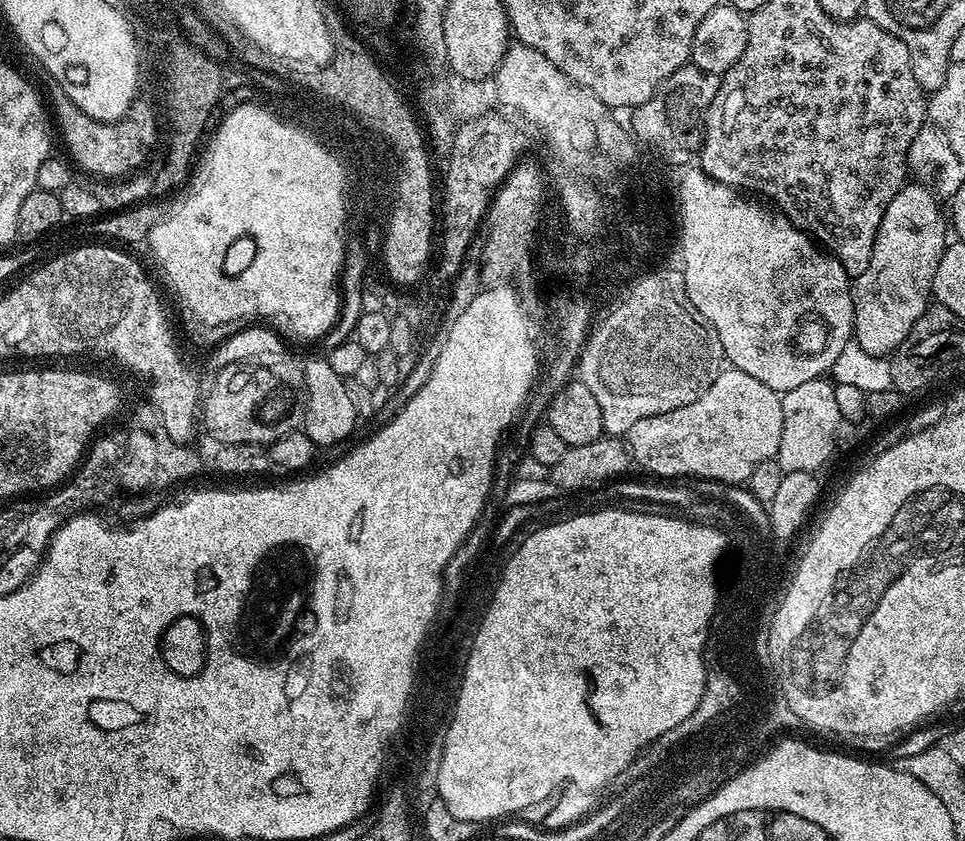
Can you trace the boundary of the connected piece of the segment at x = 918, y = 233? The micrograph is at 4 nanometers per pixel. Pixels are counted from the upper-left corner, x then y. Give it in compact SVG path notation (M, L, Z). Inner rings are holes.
M908 182L894 194L886 206L886 214L882 214L870 262L866 270L852 280L852 334L866 354L887 357L895 352L910 334L914 322L930 307L934 274L946 251L946 216L936 205L937 193L929 185L928 188Z

